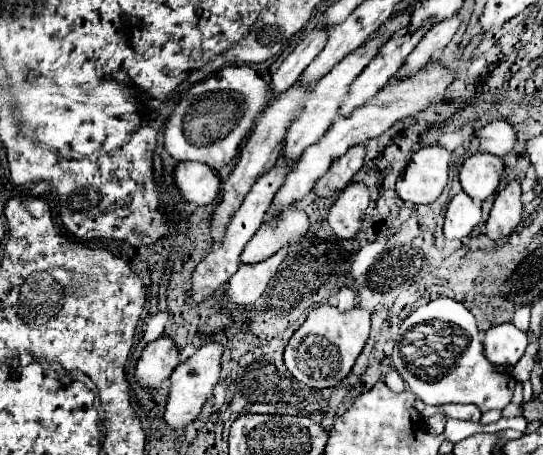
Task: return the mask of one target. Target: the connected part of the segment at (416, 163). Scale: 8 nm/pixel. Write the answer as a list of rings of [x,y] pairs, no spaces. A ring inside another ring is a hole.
[[[423,147],[413,157],[403,175],[397,179],[395,193],[409,203],[433,203],[449,177],[451,151],[443,147]]]

